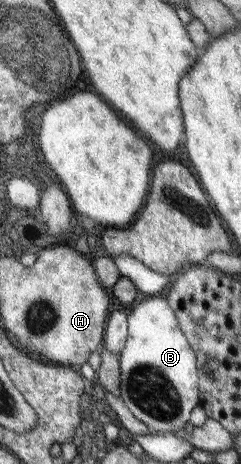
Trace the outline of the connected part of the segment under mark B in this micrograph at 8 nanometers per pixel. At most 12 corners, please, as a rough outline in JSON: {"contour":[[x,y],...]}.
{"contour":[[170,303],[128,315],[120,398],[151,433],[200,404],[196,356]]}

